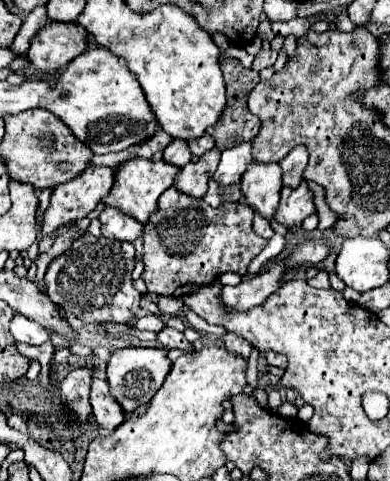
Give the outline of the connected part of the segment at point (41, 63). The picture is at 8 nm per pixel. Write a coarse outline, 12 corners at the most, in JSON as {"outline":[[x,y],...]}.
{"outline":[[47,23],[31,37],[29,61],[55,73],[87,47],[75,23]]}

